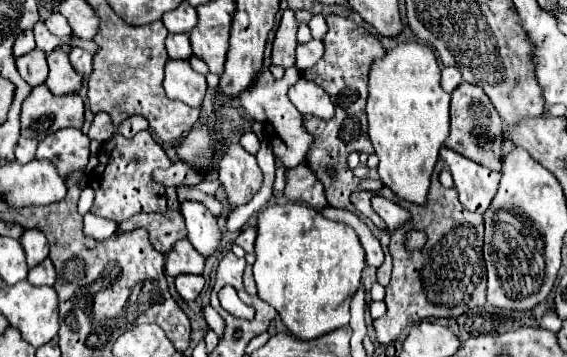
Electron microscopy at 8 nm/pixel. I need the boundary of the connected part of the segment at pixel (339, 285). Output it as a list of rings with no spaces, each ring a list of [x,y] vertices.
[[[275,204],[265,208],[263,212],[259,212],[257,230],[257,262],[253,264],[257,294],[277,310],[281,322],[289,328],[289,332],[299,340],[313,340],[349,324],[349,302],[357,292],[361,272],[365,268],[365,252],[357,234],[353,234],[349,226],[321,218],[317,210],[299,204]]]

